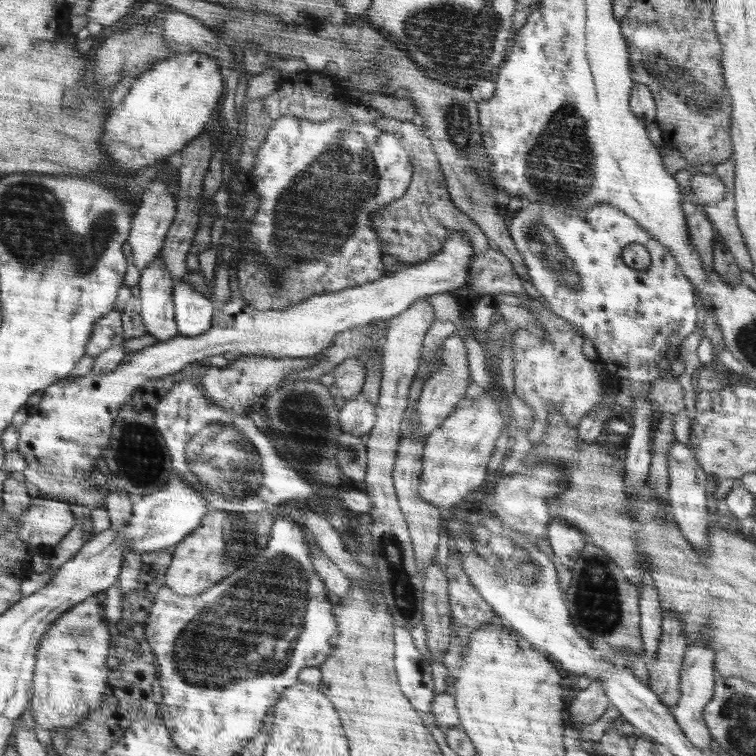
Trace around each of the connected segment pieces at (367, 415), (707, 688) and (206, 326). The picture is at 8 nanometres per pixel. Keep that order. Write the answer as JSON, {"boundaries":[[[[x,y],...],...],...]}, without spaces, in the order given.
{"boundaries":[[[[360,393],[353,399],[341,403],[338,420],[344,433],[361,437],[369,434],[375,427],[375,404],[365,398],[366,396]]],[[[704,640],[702,642],[694,641],[694,644],[688,643],[680,674],[682,696],[676,706],[672,708],[676,721],[689,737],[689,741],[702,750],[709,748],[709,744],[714,741],[702,716],[705,705],[710,702],[712,695],[714,695],[716,673],[714,661],[714,650],[708,644],[704,644]]],[[[174,281],[173,303],[180,335],[198,336],[212,328],[216,309],[208,297],[196,291],[187,281]]]]}

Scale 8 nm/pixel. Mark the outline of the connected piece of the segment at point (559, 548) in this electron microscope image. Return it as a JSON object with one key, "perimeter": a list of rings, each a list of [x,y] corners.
{"perimeter":[[[552,520],[552,526],[548,528],[547,540],[549,540],[555,559],[566,568],[572,568],[576,560],[580,558],[584,548],[584,536],[576,528],[568,528],[564,520]]]}

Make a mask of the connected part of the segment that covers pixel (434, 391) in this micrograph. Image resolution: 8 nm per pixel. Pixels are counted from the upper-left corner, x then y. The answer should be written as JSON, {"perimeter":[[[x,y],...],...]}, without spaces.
{"perimeter":[[[452,334],[443,343],[445,355],[439,369],[423,385],[423,392],[417,401],[417,412],[419,426],[417,428],[421,435],[426,438],[433,430],[436,430],[442,421],[460,405],[465,393],[473,387],[474,382],[470,378],[470,368],[468,367],[468,352],[464,345],[464,338],[460,335]]]}

